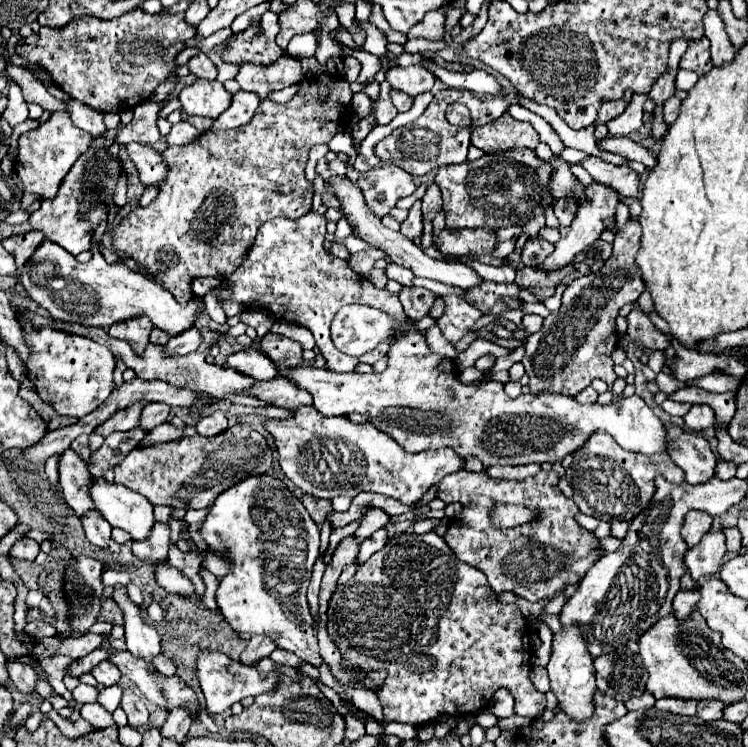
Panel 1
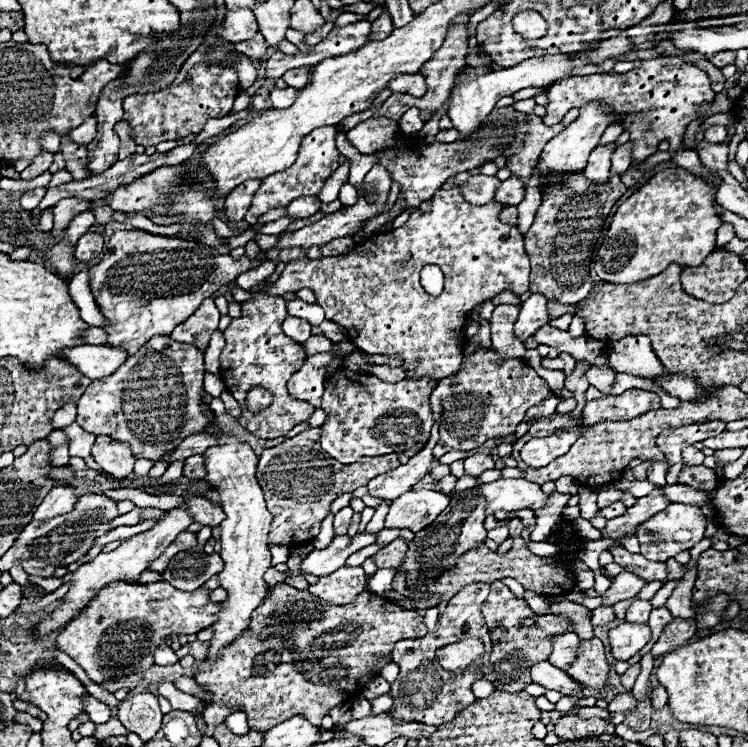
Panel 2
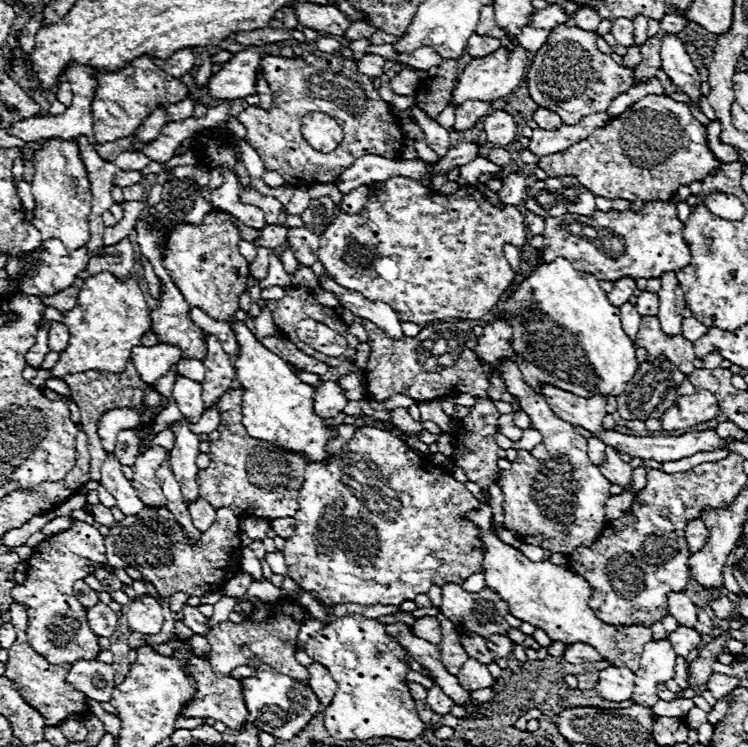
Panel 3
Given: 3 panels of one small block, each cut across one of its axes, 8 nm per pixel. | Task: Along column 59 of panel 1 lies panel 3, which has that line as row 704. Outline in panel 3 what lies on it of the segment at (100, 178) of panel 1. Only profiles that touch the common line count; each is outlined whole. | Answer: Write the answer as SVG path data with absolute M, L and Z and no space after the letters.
M192 656L190 658L190 672L194 674L196 682L198 682L198 694L196 700L184 708L184 718L196 716L196 718L214 718L224 722L228 728L232 730L240 730L240 726L250 720L248 718L248 710L244 706L244 698L242 698L242 688L240 688L240 680L230 678L230 676L216 676L210 668L208 658L200 658L200 656Z

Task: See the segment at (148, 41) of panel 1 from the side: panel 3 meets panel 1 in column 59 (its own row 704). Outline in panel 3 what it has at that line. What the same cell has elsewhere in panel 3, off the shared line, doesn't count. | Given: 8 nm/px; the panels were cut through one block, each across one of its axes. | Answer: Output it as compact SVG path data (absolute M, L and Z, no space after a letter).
M18 632L16 642L8 650L8 656L10 658L6 662L4 676L8 676L8 680L12 680L12 686L20 692L20 696L24 696L24 700L28 700L28 704L32 704L32 708L36 708L48 720L48 726L58 726L68 716L76 716L76 714L86 716L88 714L86 696L64 680L70 664L60 664L60 666L48 664L40 654L36 654L32 650L32 646L28 644L26 632Z

